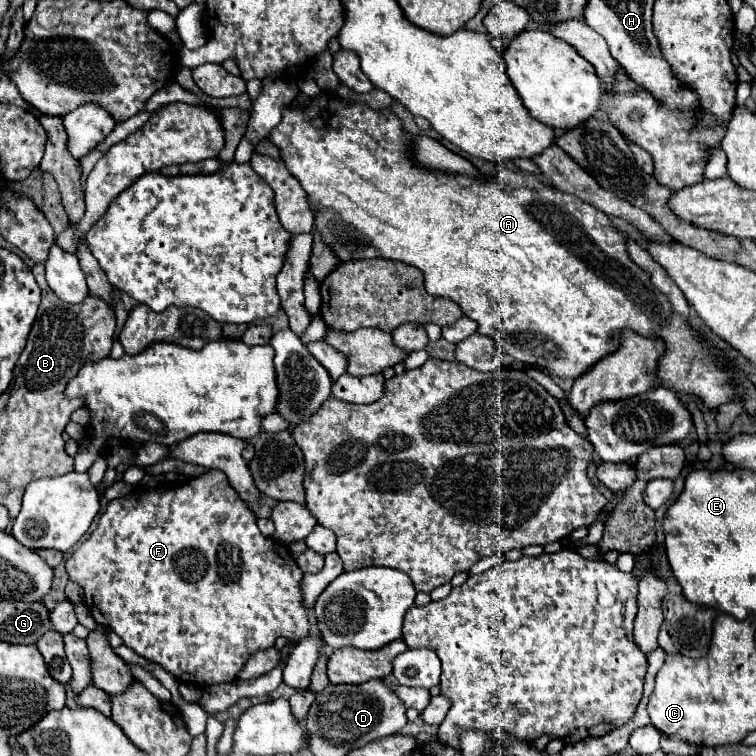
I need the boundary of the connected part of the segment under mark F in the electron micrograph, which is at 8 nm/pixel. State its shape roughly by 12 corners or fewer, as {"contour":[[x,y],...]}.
{"contour":[[222,470],[116,498],[66,560],[180,682],[308,634]]}

